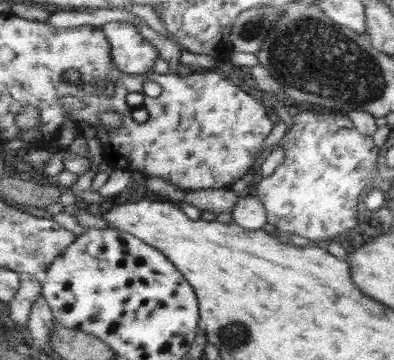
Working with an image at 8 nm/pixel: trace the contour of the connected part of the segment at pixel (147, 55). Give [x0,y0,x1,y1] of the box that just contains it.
[103,22,159,74]

